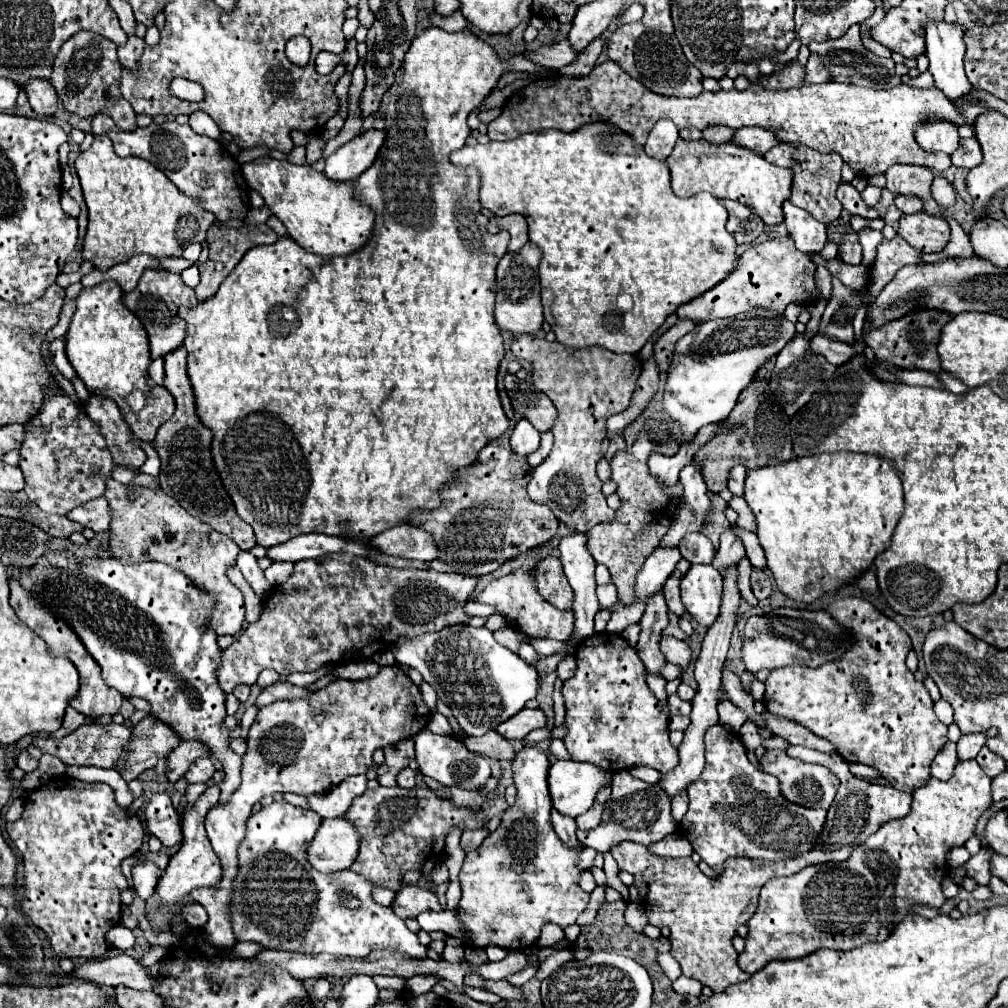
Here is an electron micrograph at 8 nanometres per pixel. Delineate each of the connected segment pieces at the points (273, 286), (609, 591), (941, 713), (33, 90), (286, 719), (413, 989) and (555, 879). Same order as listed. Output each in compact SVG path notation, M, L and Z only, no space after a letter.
M427 28L427 30L423 30L423 32L413 40L411 48L407 50L407 54L405 54L405 62L403 62L403 66L399 68L399 72L395 74L395 82L393 82L393 86L385 92L385 96L383 96L383 100L381 100L381 110L375 112L375 114L371 114L371 116L365 116L365 118L363 118L363 130L361 130L361 132L367 132L367 130L375 128L375 122L377 122L377 120L383 120L383 124L385 124L385 132L387 132L387 138L385 138L385 142L383 142L383 146L381 146L381 150L379 150L377 160L373 162L373 166L369 166L369 168L367 168L367 170L355 180L355 200L359 200L361 204L369 206L369 208L373 210L373 214L375 214L373 236L367 240L367 244L365 244L363 248L359 248L357 252L353 252L353 254L347 254L347 256L331 256L331 258L327 258L327 256L315 256L315 254L311 254L311 252L305 252L303 248L299 248L299 246L295 244L295 240L291 240L289 236L283 236L283 238L279 238L275 244L255 246L255 248L251 248L251 250L241 258L241 262L235 266L235 270L223 280L223 284L219 286L219 290L217 290L215 296L207 298L205 302L199 302L199 304L193 306L193 308L185 308L185 306L179 308L177 314L179 314L183 320L187 320L187 338L185 338L185 348L187 348L187 352L189 352L189 356L187 356L187 372L189 372L189 378L191 378L193 392L195 392L197 412L199 412L201 422L203 422L207 428L213 430L213 450L211 450L211 452L213 452L215 466L217 466L217 470L219 470L219 474L221 474L221 480L223 480L223 484L225 484L225 488L227 488L227 492L229 492L229 496L231 496L231 500L233 500L233 504L235 504L235 508L237 508L237 514L239 514L247 524L253 526L255 536L257 536L257 544L269 548L269 546L275 546L275 544L287 542L287 540L291 540L291 538L295 538L295 536L309 534L309 532L319 532L319 534L327 534L327 536L357 536L357 538L373 538L373 536L385 532L387 528L395 526L395 524L403 524L403 522L407 522L407 516L409 516L411 510L415 510L415 508L435 508L435 506L439 506L439 496L435 494L437 488L441 488L443 484L447 484L447 482L453 478L453 472L455 472L455 470L473 464L473 462L477 460L479 450L481 450L483 446L487 446L493 438L501 436L501 434L509 428L509 420L507 420L507 416L505 416L505 412L503 412L503 408L501 408L499 394L497 394L497 382L495 382L499 362L501 362L503 356L505 356L505 348L503 348L503 338L501 338L499 328L497 328L495 318L493 318L493 306L495 306L495 266L497 266L497 262L501 260L501 256L507 252L507 244L509 244L509 240L507 240L507 232L505 232L505 236L501 236L501 234L491 234L491 232L487 230L489 218L485 218L485 216L481 214L481 206L479 206L479 198L477 198L477 192L479 192L479 176L477 176L477 172L473 172L473 170L459 170L459 168L455 168L455 166L449 162L449 154L451 154L453 150L463 148L463 146L465 146L465 140L471 136L471 128L467 126L467 116L469 116L469 114L471 114L471 112L473 112L473 110L485 100L485 96L497 86L497 80L499 80L499 76L501 76L505 70L527 70L529 74L541 72L541 70L546 70L548 73L553 72L553 70L549 68L531 62L531 60L525 58L523 54L515 54L509 62L503 62L503 60L499 60L499 56L495 54L495 50L493 50L489 44L485 44L483 40L479 40L477 36L473 36L469 30L465 30L465 32L455 32L455 34L449 34L449 32L441 30L441 28Z
M609 582L609 584L605 584L605 586L597 586L597 598L599 598L601 608L613 606L613 604L617 602L617 590L615 590L615 584Z
M945 700L935 702L935 714L937 714L937 718L939 718L943 724L951 724L951 722L953 722L953 708L951 708Z
M33 78L25 84L23 88L27 92L27 98L29 98L29 104L31 108L39 114L39 116L45 116L45 118L51 118L55 112L57 112L57 92L55 88L51 86L49 80L39 80L39 78Z
M383 666L383 674L367 678L367 680L335 680L329 686L317 690L309 698L303 700L281 700L273 706L265 706L259 710L255 722L247 734L247 752L241 756L241 786L231 794L227 804L217 804L209 810L205 828L213 850L223 866L223 878L219 888L201 888L191 892L191 898L197 900L209 914L209 922L205 924L203 932L211 938L211 944L217 948L231 948L237 940L231 932L231 922L227 920L227 902L231 898L231 882L237 874L237 848L247 836L247 820L251 816L251 808L265 796L273 796L273 792L295 792L301 796L321 794L333 790L343 778L353 774L363 774L371 764L371 754L377 748L385 748L387 744L395 744L405 738L413 738L421 732L429 722L429 710L421 698L419 688L405 676L399 666Z
M437 975L414 976L407 980L406 989L413 995L420 995L429 992L435 982L437 982Z
M527 746L515 756L513 780L517 786L517 800L511 808L505 810L499 828L491 832L483 840L483 844L477 850L469 852L465 858L465 864L459 874L461 900L457 906L457 916L463 928L467 930L467 940L471 942L469 948L473 950L483 950L489 944L495 944L511 952L527 952L527 948L539 940L541 926L549 922L561 928L573 926L589 904L589 894L583 892L579 886L579 878L583 870L579 868L577 858L583 846L563 844L563 840L559 840L549 820L553 804L547 786L547 774L549 774L549 760L539 748Z

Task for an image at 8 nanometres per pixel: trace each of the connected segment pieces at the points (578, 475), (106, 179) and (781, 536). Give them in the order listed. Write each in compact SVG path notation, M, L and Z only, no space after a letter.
M529 334L519 336L511 344L515 356L523 356L533 364L533 384L545 392L557 408L553 424L555 444L551 454L533 470L527 484L527 494L537 504L549 504L553 514L577 532L587 532L595 524L611 522L615 510L611 510L601 494L601 480L595 474L595 466L601 452L601 440L607 436L605 420L631 406L635 382L641 374L641 360L633 354L613 354L599 346L567 348L559 342L545 338L533 338Z
M105 134L95 136L91 148L77 156L75 170L89 208L83 258L93 262L97 270L109 270L135 254L179 258L185 246L203 242L207 228L215 222L215 216L203 210L197 200L179 192L151 162L137 156L119 158Z
M823 452L747 470L745 502L755 514L759 544L765 550L767 568L773 572L779 590L793 600L813 602L823 596L821 592L833 592L873 566L873 560L889 546L901 518L903 490L897 472L879 456Z

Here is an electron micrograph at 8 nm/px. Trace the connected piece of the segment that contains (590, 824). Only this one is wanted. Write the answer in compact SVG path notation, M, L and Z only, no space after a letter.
M593 804L585 814L581 814L579 818L575 818L577 828L579 830L591 830L591 828L595 828L601 822L601 812L603 812L603 806L601 804Z

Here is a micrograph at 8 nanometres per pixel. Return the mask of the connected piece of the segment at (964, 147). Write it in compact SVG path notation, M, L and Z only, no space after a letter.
M961 138L959 140L959 148L951 154L951 160L953 160L953 166L975 168L983 160L981 146L979 146L977 138L967 138L967 140Z

